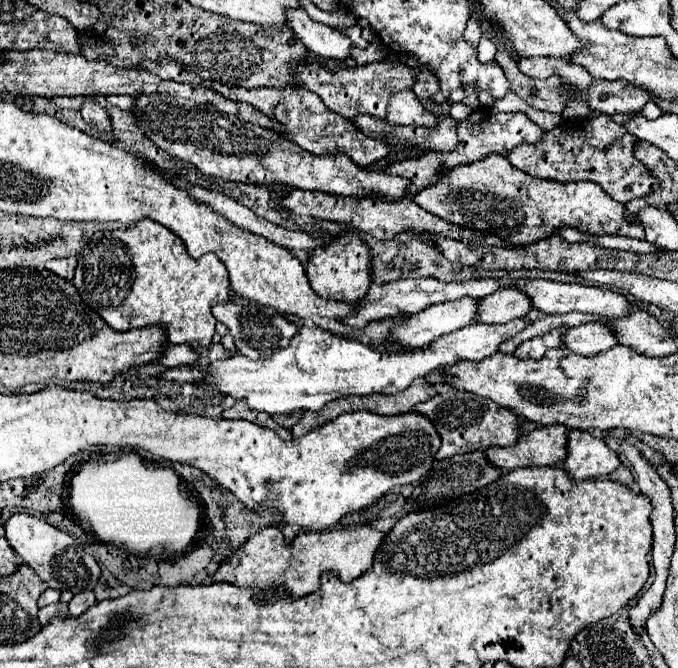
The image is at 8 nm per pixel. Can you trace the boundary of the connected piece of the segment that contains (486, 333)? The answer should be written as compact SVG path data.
M518 318L506 324L472 324L472 328L462 328L436 340L424 350L414 350L408 354L380 354L360 344L358 340L346 340L332 336L322 328L300 328L300 332L290 340L288 348L278 350L268 358L250 360L246 356L234 354L226 360L216 360L210 364L208 372L212 378L204 378L198 384L208 384L222 394L234 396L236 400L246 400L250 408L268 414L288 414L292 410L320 410L324 404L344 398L348 394L368 396L368 394L396 394L406 390L412 380L424 378L440 366L450 366L456 360L484 360L494 356L504 340L514 338L532 320Z

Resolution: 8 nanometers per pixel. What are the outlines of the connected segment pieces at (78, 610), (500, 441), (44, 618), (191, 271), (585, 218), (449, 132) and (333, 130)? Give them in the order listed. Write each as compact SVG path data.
M90 590L76 594L76 596L68 602L68 606L70 606L70 616L80 616L80 614L84 614L94 602L96 602L96 598L94 598L94 592L90 592Z
M444 386L444 390L438 392L434 398L418 404L416 412L428 416L438 426L442 446L438 450L436 460L444 460L448 456L466 454L474 450L488 450L490 446L508 446L520 440L520 418L514 412L496 406L496 402L484 400L472 392Z
M50 604L50 606L40 608L38 620L40 620L42 626L46 626L52 618L66 618L66 616L68 616L68 606L64 606L64 604Z
M144 218L136 226L126 230L98 230L78 256L76 276L72 284L80 292L82 300L90 308L94 308L114 330L124 332L132 328L160 324L166 326L170 344L190 344L194 348L208 348L212 336L216 334L216 318L212 314L212 306L226 304L230 300L228 272L224 266L222 270L218 270L218 266L220 262L214 256L200 256L198 260L194 260L176 234L172 234L162 224Z
M488 156L486 160L444 170L438 184L416 194L416 204L452 224L496 234L512 246L548 238L558 226L574 226L594 236L620 234L644 240L644 228L638 216L628 216L626 206L612 200L598 184L556 184L552 180L540 180L512 168L506 156Z
M444 118L440 122L440 132L428 132L426 128L416 128L408 144L418 146L418 152L430 152L430 150L450 152L450 148L456 146L456 122L452 118Z
M162 60L160 64L144 64L146 70L150 70L152 74L158 74L160 78L166 80L174 80L174 82L188 82L188 84L200 84L200 86L208 86L210 90L218 92L220 96L228 98L228 100L240 100L240 102L248 102L252 104L256 110L260 110L262 114L270 116L272 120L288 126L288 134L284 134L288 140L298 142L304 150L314 152L314 154L324 154L324 152L332 152L334 146L338 148L338 152L346 154L356 166L366 168L370 164L374 164L376 160L382 160L388 152L390 146L384 144L382 140L376 140L372 136L364 136L362 132L358 132L354 128L354 124L350 120L346 120L344 116L332 112L326 108L326 104L310 90L300 88L300 90L274 90L274 88L256 88L256 90L246 90L246 88L238 88L238 86L224 86L224 84L216 84L216 82L206 82L200 76L186 72L182 68L182 64L172 62L172 60Z

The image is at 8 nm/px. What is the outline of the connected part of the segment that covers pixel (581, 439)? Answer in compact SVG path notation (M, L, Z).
M570 430L564 470L574 480L608 476L618 466L620 466L620 460L616 452L610 450L602 438L596 438L588 430Z

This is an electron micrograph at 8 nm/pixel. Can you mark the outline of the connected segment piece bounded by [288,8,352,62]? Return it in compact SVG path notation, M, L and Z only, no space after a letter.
M302 8L288 12L288 22L312 54L338 62L346 62L348 58L352 58L352 40L336 28L314 22Z

